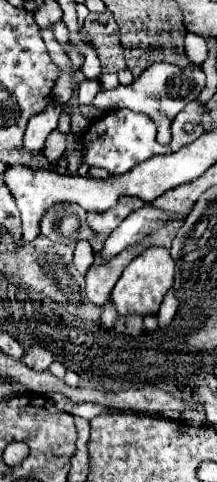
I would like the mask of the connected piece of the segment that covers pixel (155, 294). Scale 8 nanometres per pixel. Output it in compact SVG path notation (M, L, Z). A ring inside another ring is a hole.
M149 246L145 252L135 256L119 276L111 298L117 306L119 314L155 314L163 302L163 296L173 286L173 274L175 274L175 262L171 258L171 252L161 246Z

